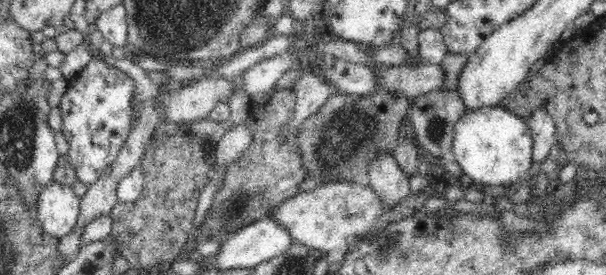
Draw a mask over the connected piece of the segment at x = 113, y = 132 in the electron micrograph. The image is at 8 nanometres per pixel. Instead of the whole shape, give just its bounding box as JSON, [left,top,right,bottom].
[61,57,136,186]

